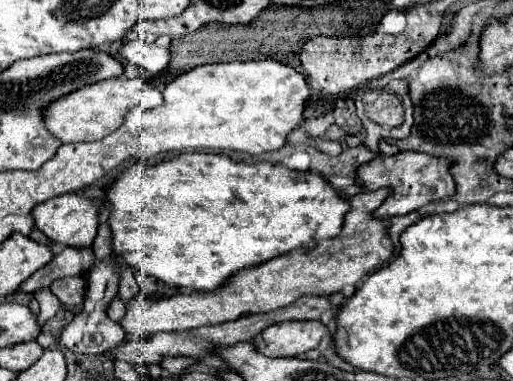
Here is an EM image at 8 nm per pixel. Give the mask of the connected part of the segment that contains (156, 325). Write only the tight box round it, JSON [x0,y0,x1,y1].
[118,188,392,338]

